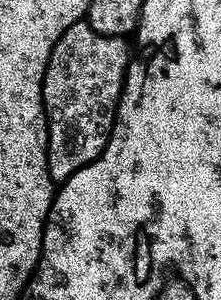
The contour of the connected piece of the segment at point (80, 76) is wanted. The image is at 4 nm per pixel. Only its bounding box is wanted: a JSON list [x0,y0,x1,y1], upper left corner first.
[41,19,131,183]

